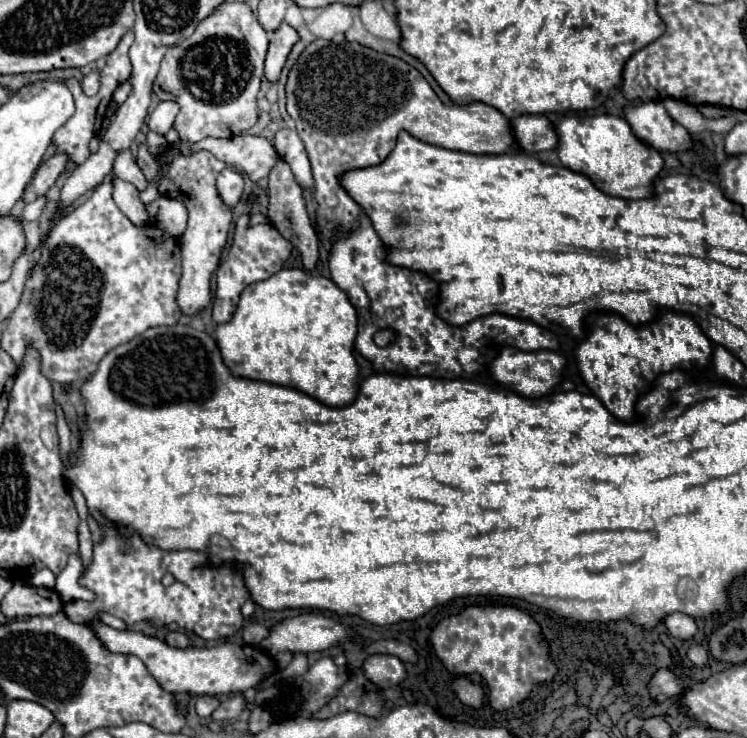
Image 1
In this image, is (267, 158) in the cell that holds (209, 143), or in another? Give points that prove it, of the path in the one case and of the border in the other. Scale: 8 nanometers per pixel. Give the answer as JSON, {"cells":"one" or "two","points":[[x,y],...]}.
{"cells":"one","points":[[250,161]]}

